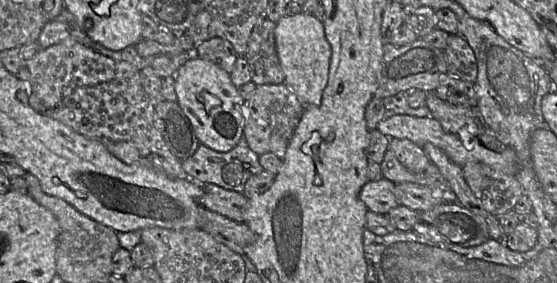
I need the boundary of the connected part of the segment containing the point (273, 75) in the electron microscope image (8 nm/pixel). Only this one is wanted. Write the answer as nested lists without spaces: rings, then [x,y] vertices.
[[[263,20],[251,33],[245,55],[252,82],[256,85],[282,84],[285,77],[275,43],[276,22]]]

